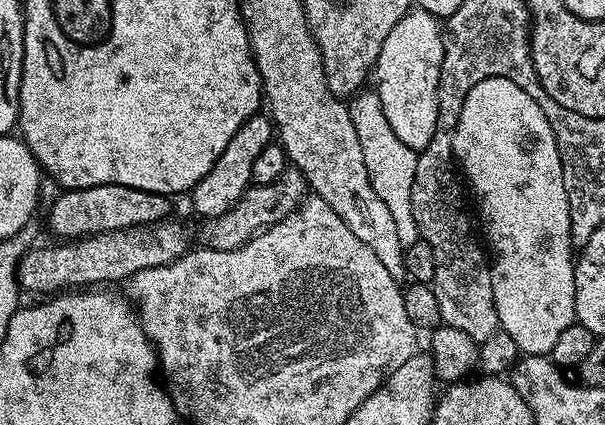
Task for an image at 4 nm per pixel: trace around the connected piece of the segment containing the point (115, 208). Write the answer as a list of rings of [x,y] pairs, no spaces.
[[[121,184],[63,190],[60,195],[51,206],[51,230],[59,240],[78,240],[134,226],[152,226],[154,222],[166,222],[172,217],[172,199],[168,195],[141,192],[141,188],[125,188]]]

